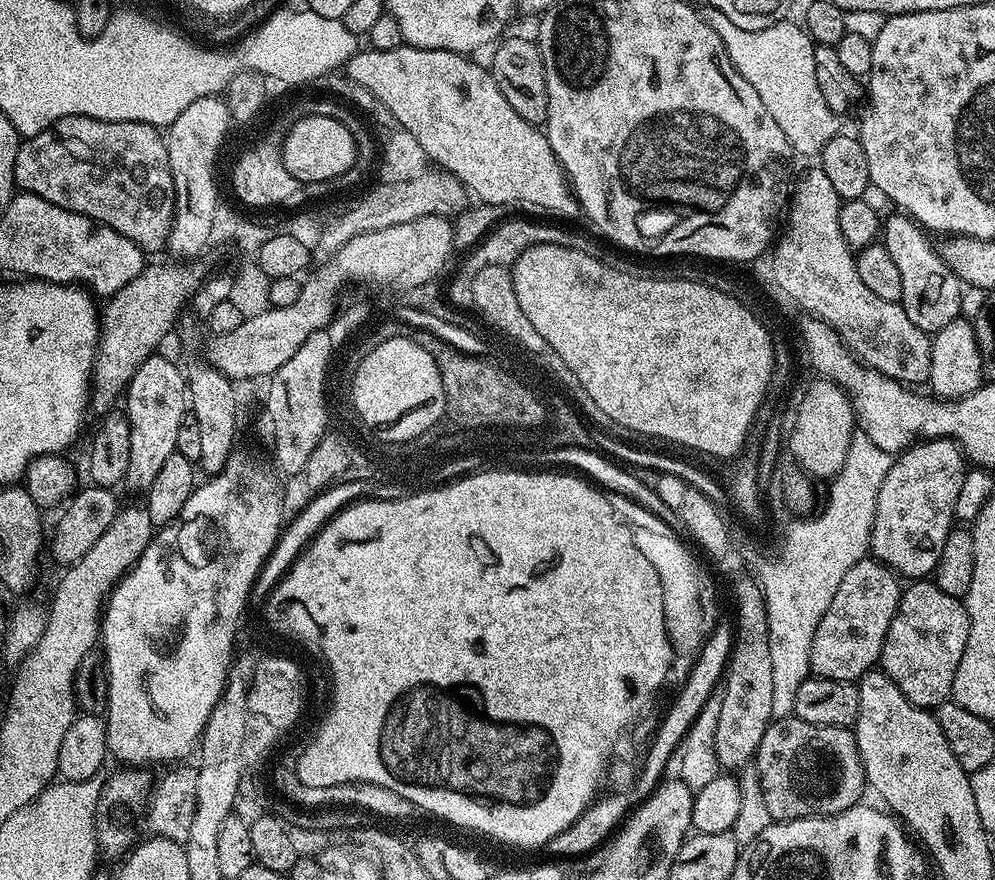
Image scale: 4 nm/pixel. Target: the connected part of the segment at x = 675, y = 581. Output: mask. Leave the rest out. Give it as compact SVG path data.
M597 491L596 497L602 506L608 507L618 530L625 532L627 540L632 540L634 554L644 556L644 564L648 564L652 576L656 576L656 588L660 588L660 628L664 634L662 646L666 646L666 666L664 676L658 678L658 686L661 690L675 689L687 679L699 648L717 619L712 584L680 541L670 534L663 536L666 530L661 519L629 498L621 499L621 510L608 492Z

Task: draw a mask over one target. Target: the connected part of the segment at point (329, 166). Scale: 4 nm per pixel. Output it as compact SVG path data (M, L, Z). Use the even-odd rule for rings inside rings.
M301 115L296 121L298 121L297 124L290 130L288 128L283 137L283 158L286 169L296 180L300 181L301 185L307 186L310 183L322 183L326 180L334 182L340 175L353 171L357 147L350 130L342 122L336 121L331 116L319 115Z

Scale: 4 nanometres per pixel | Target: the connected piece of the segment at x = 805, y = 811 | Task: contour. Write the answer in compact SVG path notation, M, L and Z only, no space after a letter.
M790 715L783 718L773 719L769 724L766 734L762 734L762 742L756 751L754 769L760 775L760 796L764 799L764 808L769 812L773 821L801 820L807 816L833 816L850 806L854 806L861 799L860 796L866 792L866 781L864 779L864 763L860 760L860 751L856 745L856 738L852 728L835 728L834 726L814 726L810 722L802 722L798 717Z

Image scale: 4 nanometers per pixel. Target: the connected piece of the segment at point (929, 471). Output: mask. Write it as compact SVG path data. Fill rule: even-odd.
M947 438L921 440L899 453L889 463L888 473L882 478L878 490L876 513L872 522L871 555L901 577L931 577L938 566L938 558L942 558L942 546L946 546L946 538L954 527L958 490L962 490L965 471L964 453L956 441Z

